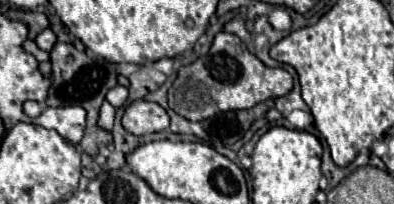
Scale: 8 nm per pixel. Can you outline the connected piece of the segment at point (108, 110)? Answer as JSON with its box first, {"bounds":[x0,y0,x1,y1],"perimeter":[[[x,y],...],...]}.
{"bounds":[99,100,115,130],"perimeter":[[[105,100],[105,104],[101,106],[101,114],[99,114],[99,126],[105,128],[105,130],[111,130],[113,118],[115,118],[115,108]]]}

